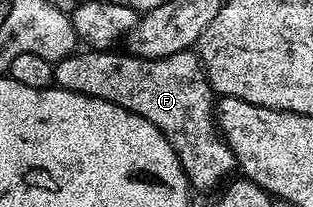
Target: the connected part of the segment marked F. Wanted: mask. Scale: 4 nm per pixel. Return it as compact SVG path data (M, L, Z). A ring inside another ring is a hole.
M93 48L85 52L87 54L81 52L69 54L67 58L61 58L59 62L54 63L54 81L61 89L99 98L105 102L115 102L117 106L136 112L136 116L144 116L144 120L148 120L148 124L155 126L166 137L168 144L172 144L172 152L176 152L184 168L191 191L214 189L217 191L230 178L229 174L235 173L234 153L228 148L216 125L216 110L212 105L210 81L206 79L206 70L193 49L181 50L167 58L139 58L138 55L129 52L114 54L115 52Z

